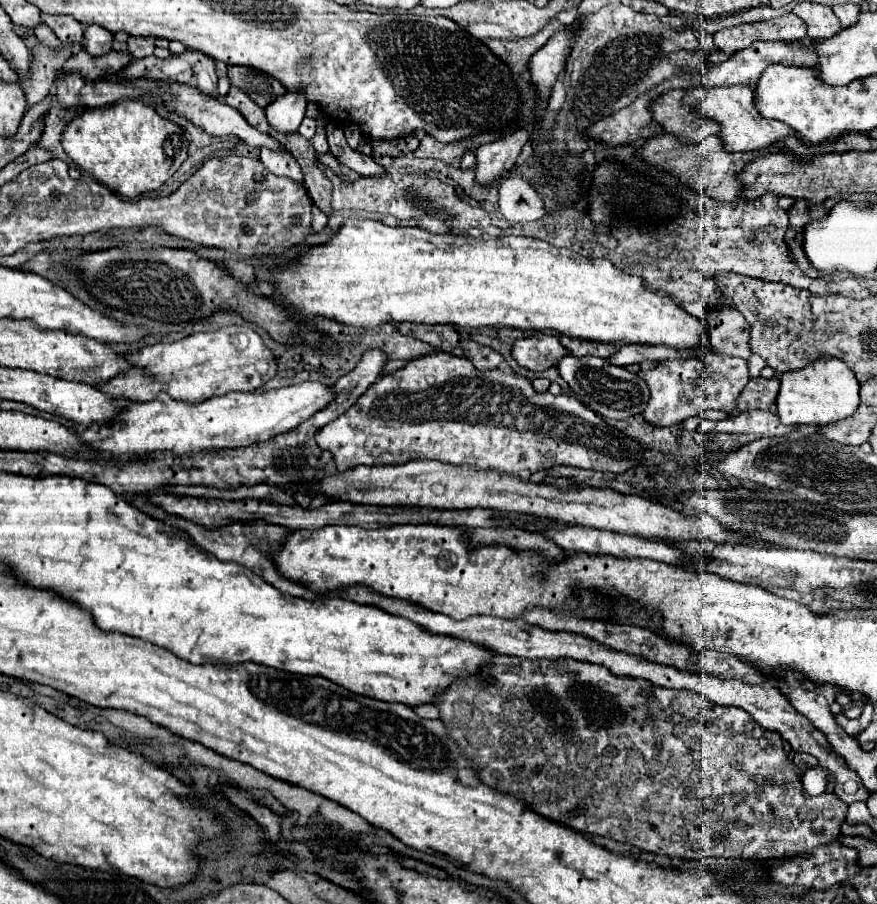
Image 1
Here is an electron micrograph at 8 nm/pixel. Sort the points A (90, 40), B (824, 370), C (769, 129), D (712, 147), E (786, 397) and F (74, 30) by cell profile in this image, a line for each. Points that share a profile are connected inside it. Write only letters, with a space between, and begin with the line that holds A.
A
B E
C
D
F

